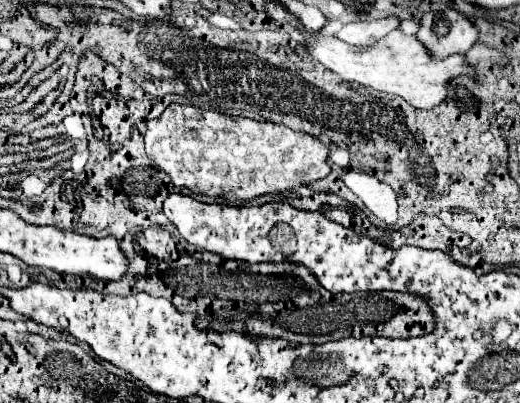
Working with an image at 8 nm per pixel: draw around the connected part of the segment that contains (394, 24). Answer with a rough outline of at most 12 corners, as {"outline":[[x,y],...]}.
{"outline":[[399,18],[349,22],[337,38],[351,46],[371,46],[395,28]]}

